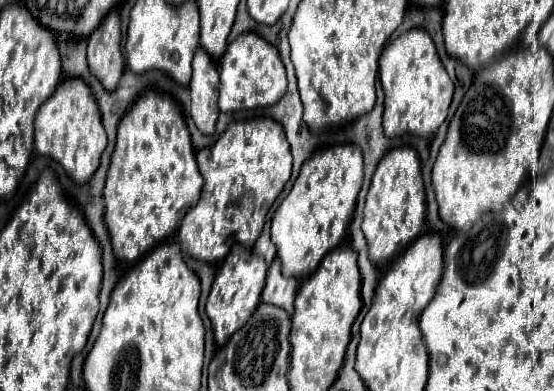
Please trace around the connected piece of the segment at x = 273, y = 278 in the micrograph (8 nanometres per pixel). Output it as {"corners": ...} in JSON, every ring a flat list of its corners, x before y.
{"corners":[[279,258,273,260,273,264,267,270,267,284,263,288,261,300,267,304,277,304,279,308,287,310,289,314,293,314,293,300,299,288,299,280,297,278,285,278,281,274,281,262]]}

